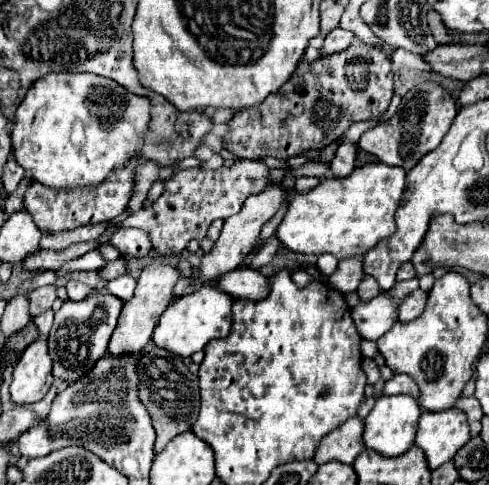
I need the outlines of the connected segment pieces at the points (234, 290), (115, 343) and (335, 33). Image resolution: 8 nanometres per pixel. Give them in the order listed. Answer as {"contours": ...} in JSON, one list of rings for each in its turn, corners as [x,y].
{"contours":[[[[236,268],[232,272],[226,272],[218,280],[218,288],[232,298],[248,298],[248,300],[260,300],[268,292],[268,280],[258,270],[252,268]]],[[[152,262],[148,264],[136,284],[136,292],[132,296],[132,300],[128,300],[120,312],[118,318],[118,326],[110,338],[110,352],[112,354],[122,354],[122,352],[140,352],[152,338],[154,326],[156,326],[156,318],[160,318],[160,314],[164,312],[164,306],[168,306],[168,302],[172,302],[174,298],[174,286],[176,282],[182,278],[180,270],[176,266],[170,264],[158,264]]],[[[342,28],[332,30],[332,32],[326,36],[324,46],[320,48],[320,56],[330,56],[330,54],[336,54],[336,52],[346,50],[346,48],[352,44],[352,38],[354,38],[354,34],[348,32],[348,30],[342,30]]]]}

